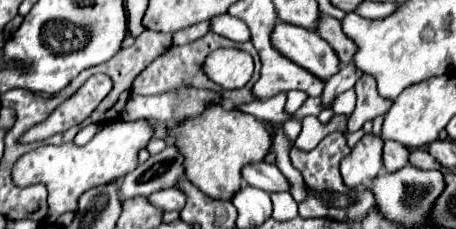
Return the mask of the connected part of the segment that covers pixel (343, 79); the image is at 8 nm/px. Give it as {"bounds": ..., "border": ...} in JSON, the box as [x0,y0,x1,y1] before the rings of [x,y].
{"bounds":[317,64,361,122],"border":[[[349,64],[349,66],[343,66],[333,78],[327,80],[327,84],[325,84],[325,88],[323,88],[321,96],[319,96],[321,98],[321,112],[319,112],[317,118],[321,122],[329,122],[329,118],[333,116],[331,104],[333,104],[335,96],[339,96],[341,92],[353,88],[353,84],[355,84],[355,80],[359,76],[361,76],[361,70],[357,70],[353,64]]]}

